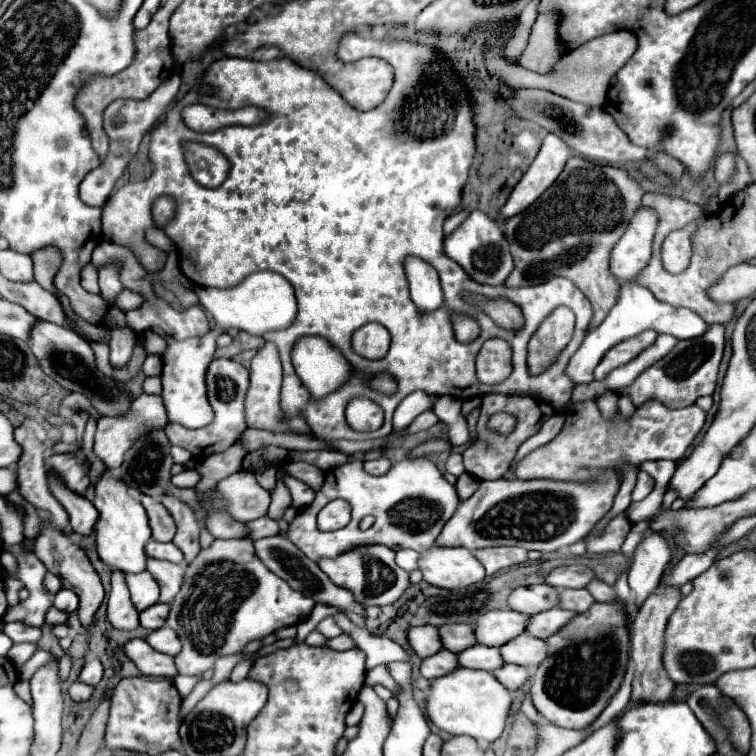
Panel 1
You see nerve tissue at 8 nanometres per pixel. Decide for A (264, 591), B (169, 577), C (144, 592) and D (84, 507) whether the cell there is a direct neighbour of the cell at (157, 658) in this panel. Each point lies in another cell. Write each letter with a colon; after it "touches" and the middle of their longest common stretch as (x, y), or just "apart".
A: touches (176, 665)
B: apart
C: apart
D: apart

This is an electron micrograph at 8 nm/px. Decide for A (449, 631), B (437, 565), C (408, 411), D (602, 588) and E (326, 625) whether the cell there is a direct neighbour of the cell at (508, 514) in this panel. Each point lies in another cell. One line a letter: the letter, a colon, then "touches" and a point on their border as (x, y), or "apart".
A: apart
B: touches (454, 546)
C: apart
D: apart
E: apart

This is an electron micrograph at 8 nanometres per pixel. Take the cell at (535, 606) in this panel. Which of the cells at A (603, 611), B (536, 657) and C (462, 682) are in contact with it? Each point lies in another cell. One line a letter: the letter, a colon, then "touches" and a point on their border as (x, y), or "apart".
A: apart
B: apart
C: apart

